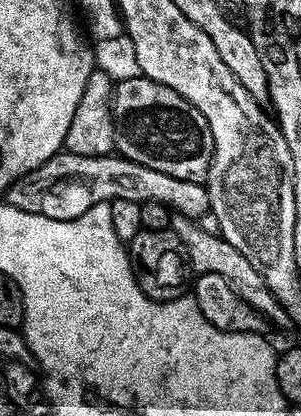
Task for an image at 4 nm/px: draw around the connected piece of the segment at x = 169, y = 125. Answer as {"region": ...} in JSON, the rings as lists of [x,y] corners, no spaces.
{"region":[[[147,77],[119,81],[114,86],[114,147],[129,161],[164,171],[172,179],[205,182],[214,157],[214,140],[206,117],[184,95]]]}

